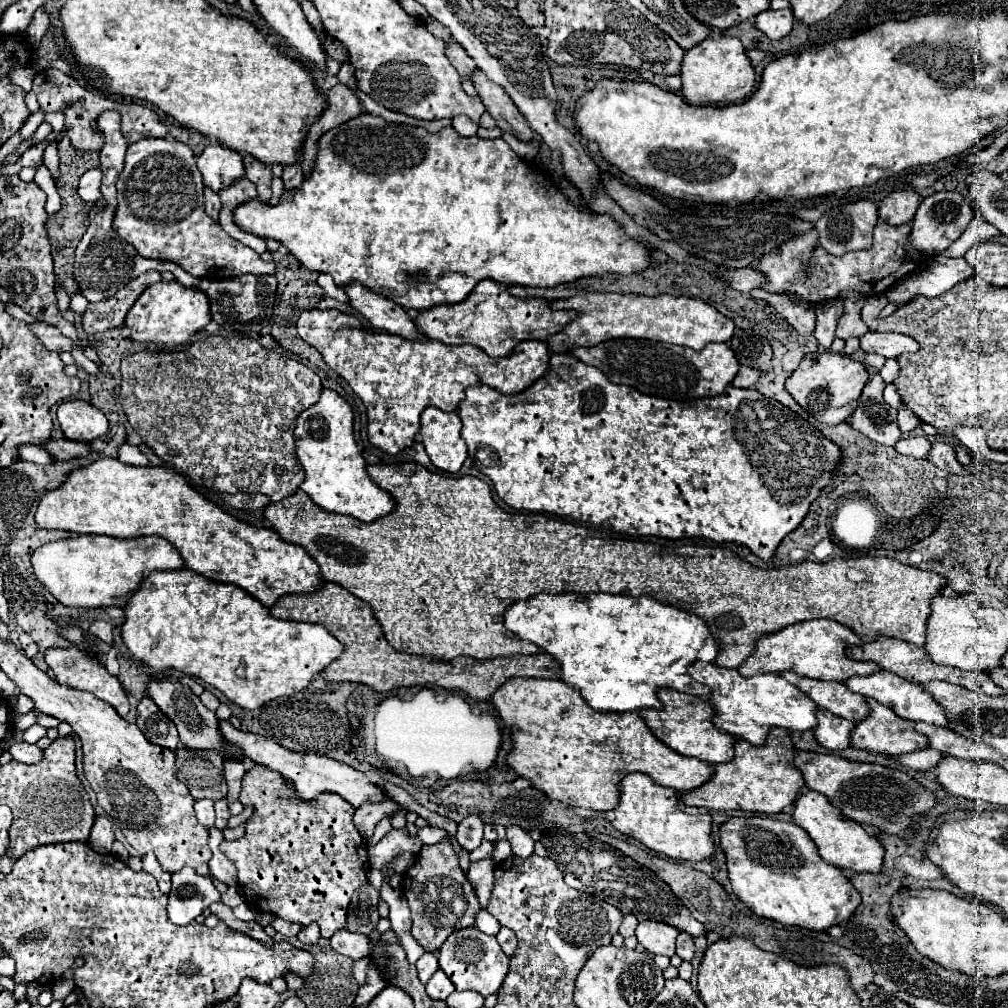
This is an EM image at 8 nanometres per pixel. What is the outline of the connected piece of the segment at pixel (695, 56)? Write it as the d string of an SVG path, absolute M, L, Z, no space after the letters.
M712 37L694 45L684 55L682 63L682 95L692 105L728 105L744 101L756 83L754 67L746 55L746 49L736 37Z

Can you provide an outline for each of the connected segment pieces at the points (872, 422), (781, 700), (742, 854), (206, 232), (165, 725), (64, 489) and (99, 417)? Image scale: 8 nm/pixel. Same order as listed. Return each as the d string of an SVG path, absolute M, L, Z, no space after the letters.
M877 370L858 399L858 409L854 411L850 425L880 445L894 445L902 431L896 419L898 411L884 401L884 387L886 383Z
M692 663L688 665L688 675L710 687L708 703L714 707L712 723L714 727L746 739L754 745L762 745L770 727L784 727L790 731L814 729L816 705L798 687L784 681L778 673L758 673L754 677L742 677L736 669L718 667L714 663Z
M730 817L720 825L720 849L726 855L728 877L734 895L750 907L758 917L766 917L784 925L798 925L812 931L826 931L830 925L850 919L860 905L860 893L850 885L842 869L820 859L810 835L796 823L774 817Z
M140 139L126 151L126 163L116 183L118 207L114 233L134 245L146 259L174 261L194 277L236 277L244 273L274 275L276 263L264 261L254 249L232 239L204 211L204 183L192 149L174 139Z
M144 697L140 701L136 725L140 727L140 731L146 735L150 743L156 743L166 749L176 749L180 743L174 723L166 715L162 715L158 705L150 697Z
M98 459L86 467L68 473L66 481L46 491L36 509L36 523L42 529L62 529L68 533L96 533L110 535L118 539L134 539L146 535L162 535L170 541L184 559L184 567L202 573L202 577L220 583L234 583L252 597L256 597L264 607L272 607L280 595L286 593L310 593L322 587L318 565L308 557L308 553L294 543L286 543L272 529L258 529L236 517L224 513L220 507L204 499L190 483L170 467L134 467L124 465L118 459Z
M70 399L58 405L58 423L64 437L90 443L108 431L106 415L88 401Z

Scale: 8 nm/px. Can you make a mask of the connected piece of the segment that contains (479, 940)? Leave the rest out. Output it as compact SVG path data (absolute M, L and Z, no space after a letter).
M466 927L466 929L450 935L446 939L446 943L438 949L438 961L440 961L440 969L450 977L450 981L454 983L454 987L458 991L472 989L472 991L480 993L482 997L498 993L498 989L502 987L502 981L508 973L508 967L510 967L510 957L502 951L496 937L486 935L486 933L478 931L476 927Z

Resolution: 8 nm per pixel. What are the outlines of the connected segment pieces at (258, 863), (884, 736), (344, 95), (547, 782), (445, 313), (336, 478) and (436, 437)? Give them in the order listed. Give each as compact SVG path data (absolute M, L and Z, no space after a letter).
M254 765L244 775L240 803L253 806L254 815L246 823L246 833L236 841L222 841L220 849L238 869L238 883L246 903L258 911L270 911L292 923L318 923L322 937L332 937L334 931L342 929L346 923L350 897L368 881L370 865L366 841L352 823L354 807L344 799L338 799L338 795L320 795L314 803L300 803L300 799L294 799L294 787L290 787L282 775L264 765Z
M874 699L866 703L870 705L870 713L854 725L850 733L852 747L882 755L902 755L928 745L928 739L912 729L912 721L900 719L894 711Z
M344 83L334 85L332 89L320 89L320 93L326 99L326 109L318 117L318 121L310 127L304 143L304 175L310 175L312 165L314 165L314 155L316 155L316 139L324 135L330 127L336 127L338 123L344 123L352 117L358 117L364 107L362 101L358 99L356 91L350 89Z
M516 677L506 681L492 697L490 703L494 705L498 717L502 719L504 727L512 733L512 749L506 757L510 769L532 783L532 787L540 789L552 799L562 801L570 807L586 807L592 811L610 811L618 805L618 781L632 773L640 771L650 775L658 785L672 787L678 793L690 791L700 787L712 777L712 765L706 761L698 761L692 757L684 757L662 741L658 741L652 731L646 727L638 713L600 713L594 711L584 703L584 699L562 681L552 679L530 679L530 677Z
M482 279L472 293L456 303L456 305L438 305L432 309L422 311L414 321L418 329L436 341L442 341L446 345L476 345L482 351L486 351L490 357L502 357L508 355L520 341L526 339L540 339L546 341L554 333L562 331L566 323L570 323L576 317L576 311L560 311L552 309L548 299L542 297L514 297L508 291L500 291L496 287L496 281Z
M322 389L320 401L296 417L294 439L296 457L306 473L300 489L306 491L318 507L330 513L352 515L360 521L374 521L394 509L392 497L374 485L366 473L366 461L352 435L352 409L336 391Z
M438 407L422 411L420 435L432 463L448 473L458 473L466 459L466 443L460 437L462 421L456 413L444 413Z

